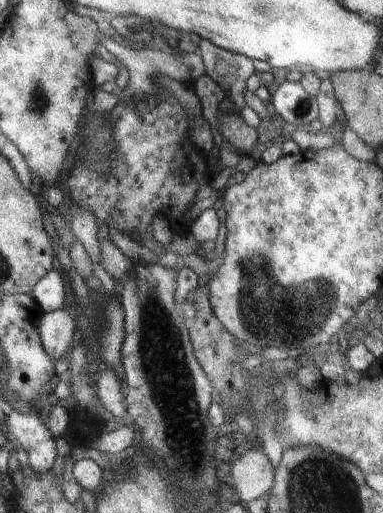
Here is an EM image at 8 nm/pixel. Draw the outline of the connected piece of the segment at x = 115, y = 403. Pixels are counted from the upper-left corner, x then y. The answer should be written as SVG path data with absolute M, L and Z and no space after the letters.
M107 368L97 376L97 392L99 401L109 413L123 417L128 409L125 379L119 379L111 369Z

